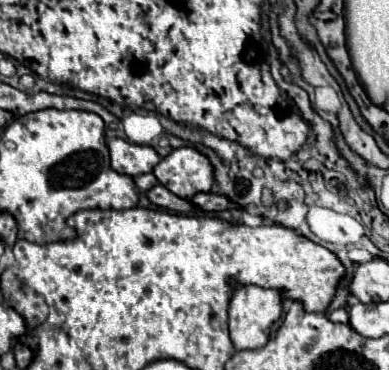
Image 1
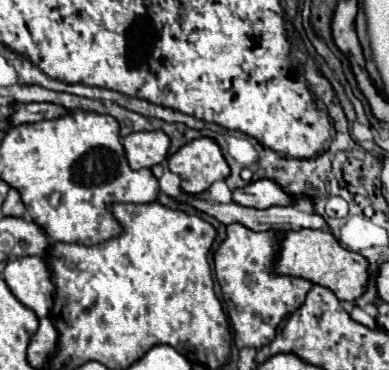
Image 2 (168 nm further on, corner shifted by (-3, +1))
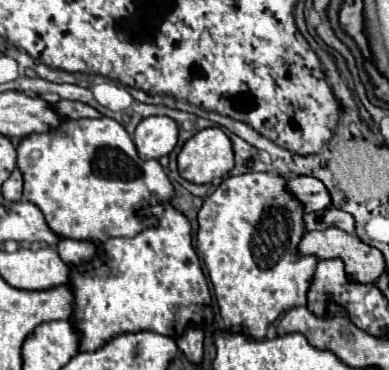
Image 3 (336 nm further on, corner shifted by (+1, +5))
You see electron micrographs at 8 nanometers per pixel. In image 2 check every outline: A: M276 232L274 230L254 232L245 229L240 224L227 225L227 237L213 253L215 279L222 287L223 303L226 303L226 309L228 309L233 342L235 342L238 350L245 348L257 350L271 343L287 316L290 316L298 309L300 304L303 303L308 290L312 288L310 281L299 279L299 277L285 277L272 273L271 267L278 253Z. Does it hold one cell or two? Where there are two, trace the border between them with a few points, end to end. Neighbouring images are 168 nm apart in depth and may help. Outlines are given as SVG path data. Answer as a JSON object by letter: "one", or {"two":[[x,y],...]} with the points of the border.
{"A":"one"}

